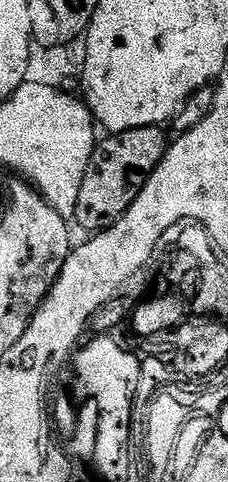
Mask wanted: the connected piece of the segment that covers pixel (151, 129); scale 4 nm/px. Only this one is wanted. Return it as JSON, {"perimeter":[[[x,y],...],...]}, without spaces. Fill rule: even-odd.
{"perimeter":[[[148,126],[108,135],[98,141],[79,190],[75,216],[77,224],[89,230],[87,232],[99,232],[121,216],[168,150],[169,138],[163,131],[161,126]]]}

